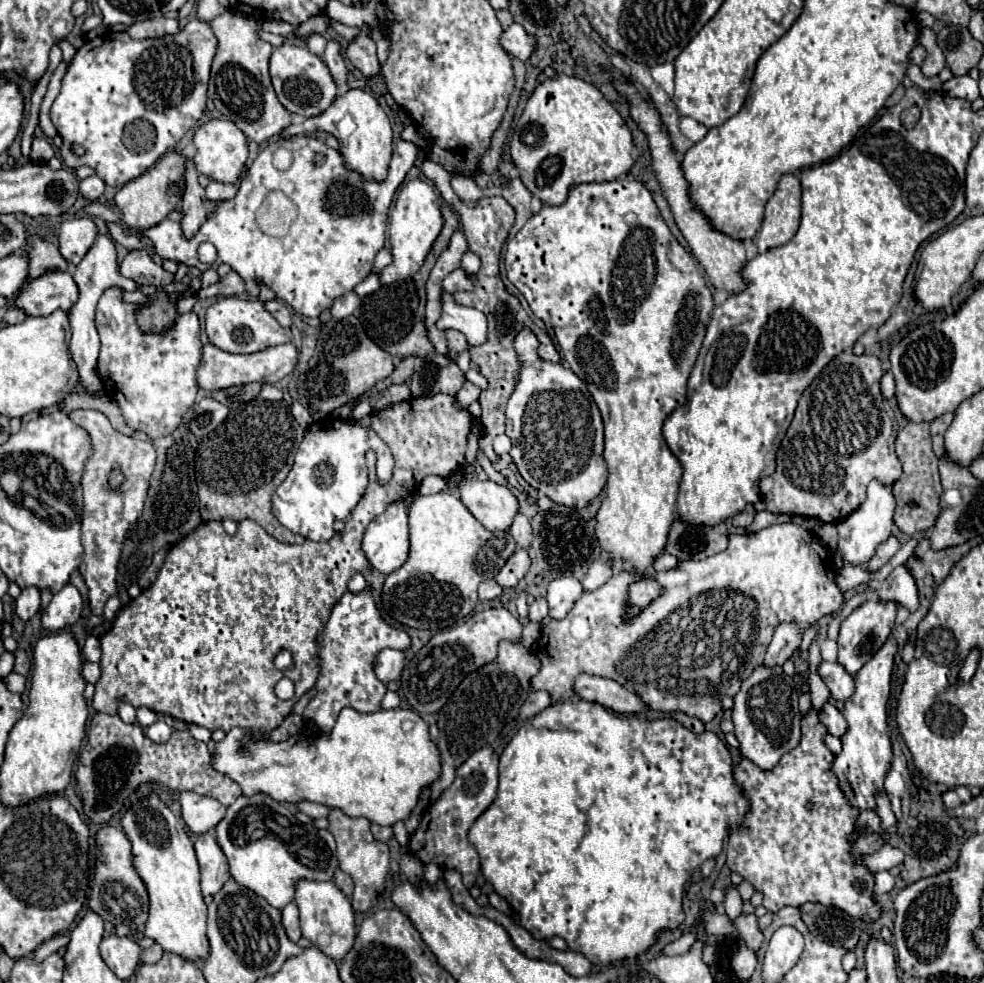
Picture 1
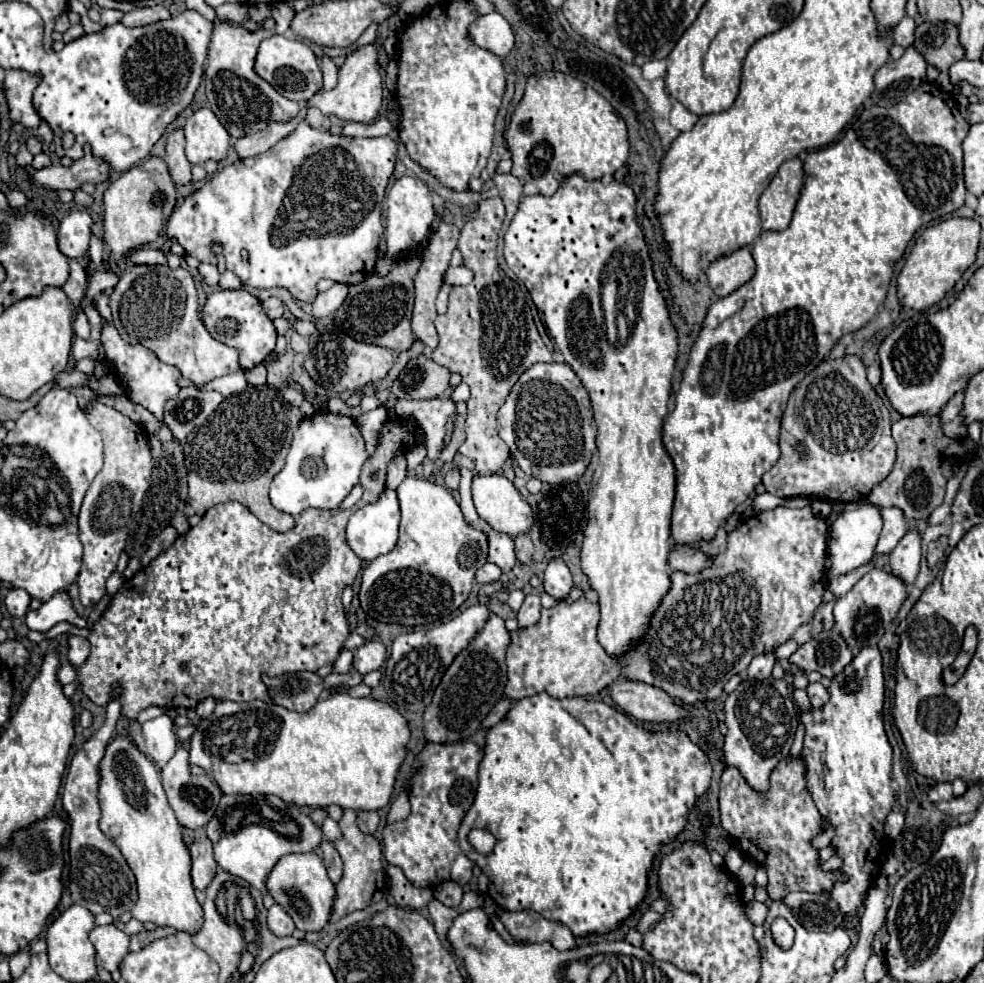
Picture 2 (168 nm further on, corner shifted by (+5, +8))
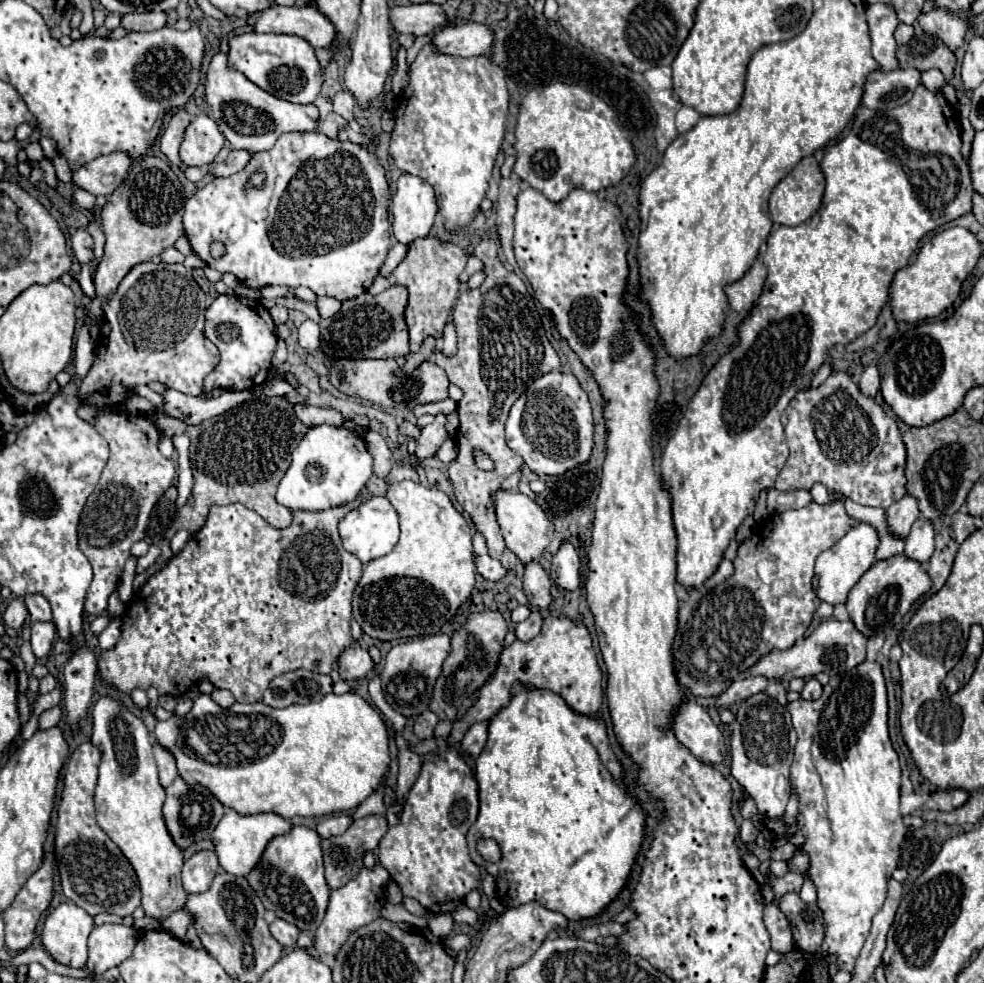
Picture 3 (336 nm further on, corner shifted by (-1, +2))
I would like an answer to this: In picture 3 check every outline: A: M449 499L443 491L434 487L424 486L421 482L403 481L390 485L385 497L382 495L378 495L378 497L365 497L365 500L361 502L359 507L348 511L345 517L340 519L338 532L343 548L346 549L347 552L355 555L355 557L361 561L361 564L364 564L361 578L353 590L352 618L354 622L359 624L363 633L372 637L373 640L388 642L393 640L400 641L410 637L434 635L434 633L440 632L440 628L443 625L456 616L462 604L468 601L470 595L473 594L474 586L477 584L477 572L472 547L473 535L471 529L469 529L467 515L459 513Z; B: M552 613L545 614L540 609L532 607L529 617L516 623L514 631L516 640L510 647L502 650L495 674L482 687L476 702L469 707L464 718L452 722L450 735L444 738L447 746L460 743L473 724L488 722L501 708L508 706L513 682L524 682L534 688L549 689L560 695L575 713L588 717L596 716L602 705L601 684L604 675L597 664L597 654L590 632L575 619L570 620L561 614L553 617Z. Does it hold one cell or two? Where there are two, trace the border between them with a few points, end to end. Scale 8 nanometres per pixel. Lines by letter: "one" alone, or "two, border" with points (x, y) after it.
A: two, border (386, 495), (398, 518), (399, 535), (386, 554), (372, 558), (364, 564)
B: two, border (545, 614), (541, 628), (535, 636), (526, 642), (516, 640)

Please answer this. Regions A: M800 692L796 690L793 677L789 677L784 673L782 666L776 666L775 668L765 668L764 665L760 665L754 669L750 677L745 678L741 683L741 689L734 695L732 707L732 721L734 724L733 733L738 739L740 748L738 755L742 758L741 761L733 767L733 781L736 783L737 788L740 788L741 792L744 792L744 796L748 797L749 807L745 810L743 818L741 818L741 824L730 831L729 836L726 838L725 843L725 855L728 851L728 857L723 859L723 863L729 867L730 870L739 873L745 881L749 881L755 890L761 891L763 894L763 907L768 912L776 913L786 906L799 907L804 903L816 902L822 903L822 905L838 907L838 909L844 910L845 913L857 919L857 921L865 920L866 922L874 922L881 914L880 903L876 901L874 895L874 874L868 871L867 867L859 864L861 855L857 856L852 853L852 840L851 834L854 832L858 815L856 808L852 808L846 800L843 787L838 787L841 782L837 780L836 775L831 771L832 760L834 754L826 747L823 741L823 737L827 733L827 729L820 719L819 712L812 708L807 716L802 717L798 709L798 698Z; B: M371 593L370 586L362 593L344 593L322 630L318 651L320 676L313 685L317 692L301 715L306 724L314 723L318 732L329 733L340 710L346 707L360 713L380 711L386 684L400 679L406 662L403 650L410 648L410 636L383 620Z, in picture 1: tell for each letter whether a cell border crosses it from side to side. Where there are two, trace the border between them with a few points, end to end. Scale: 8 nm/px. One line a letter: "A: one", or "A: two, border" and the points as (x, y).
A: two, border (803, 717), (798, 744), (772, 768), (765, 771), (749, 759), (742, 758)
B: two, border (402, 650), (391, 647), (382, 648), (373, 658), (372, 667), (374, 673), (385, 684)

